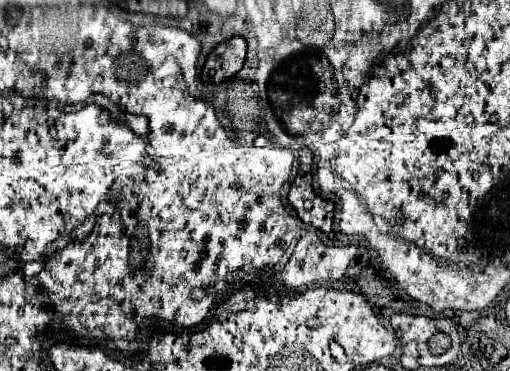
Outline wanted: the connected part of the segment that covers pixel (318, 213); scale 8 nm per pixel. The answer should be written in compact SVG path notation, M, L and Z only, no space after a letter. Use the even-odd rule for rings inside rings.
M314 198L312 200L312 208L304 208L302 204L294 206L300 220L306 222L306 224L312 224L314 228L322 230L328 238L334 238L334 232L332 232L332 216L334 216L334 202L330 200L322 200L322 198Z

